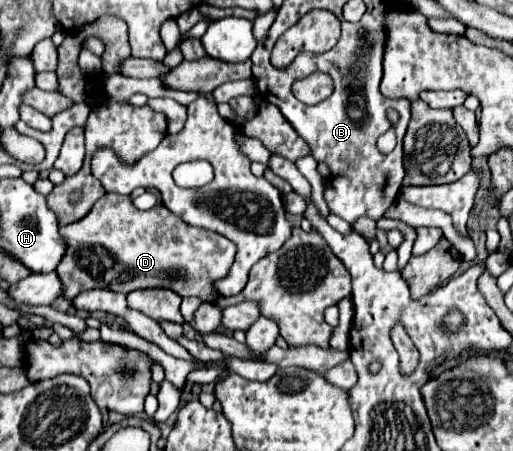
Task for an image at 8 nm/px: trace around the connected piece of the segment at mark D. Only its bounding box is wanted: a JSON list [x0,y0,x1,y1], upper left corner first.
[55,194,235,302]

